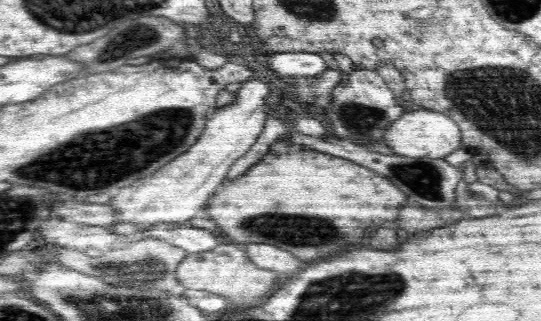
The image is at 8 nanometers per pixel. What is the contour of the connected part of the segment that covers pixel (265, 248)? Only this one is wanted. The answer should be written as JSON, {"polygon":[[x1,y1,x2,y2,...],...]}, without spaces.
{"polygon":[[248,243,245,247,248,259,265,270,294,273,296,269,306,265,300,259,296,259,294,255,290,255,288,251,270,244]]}

